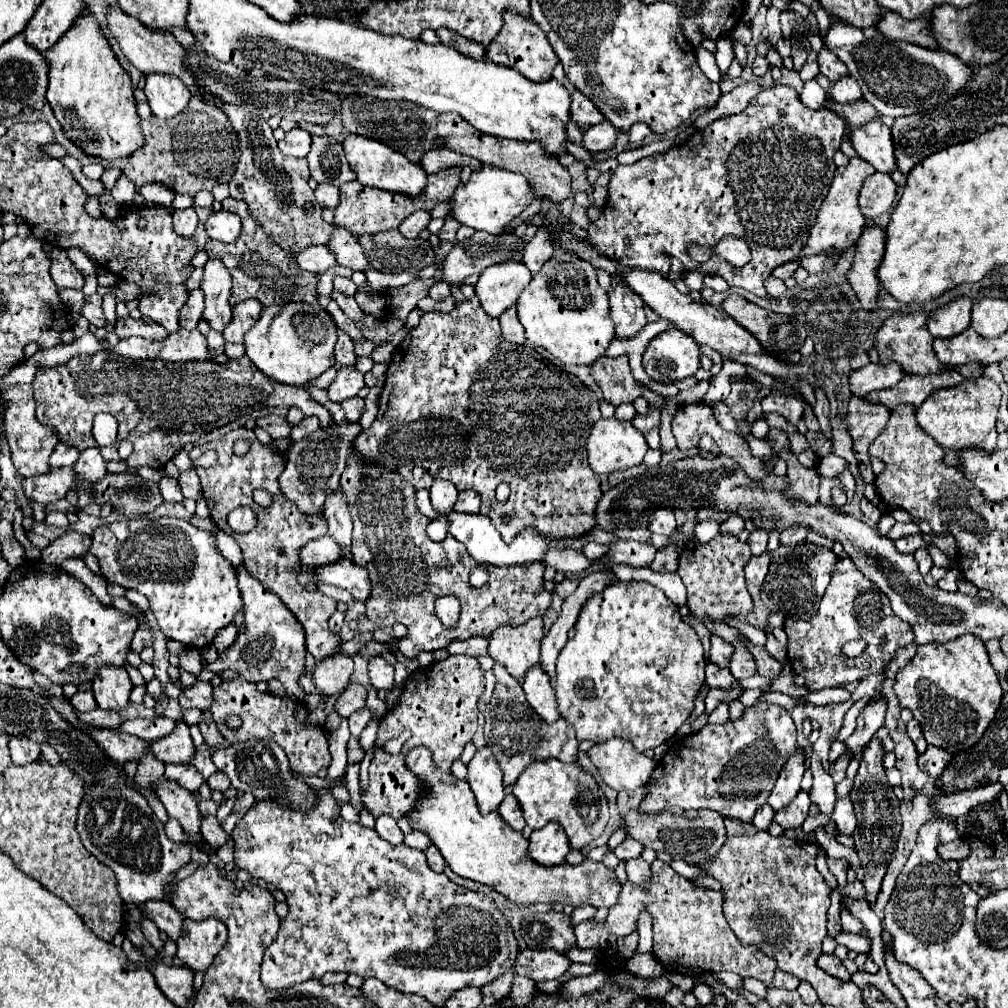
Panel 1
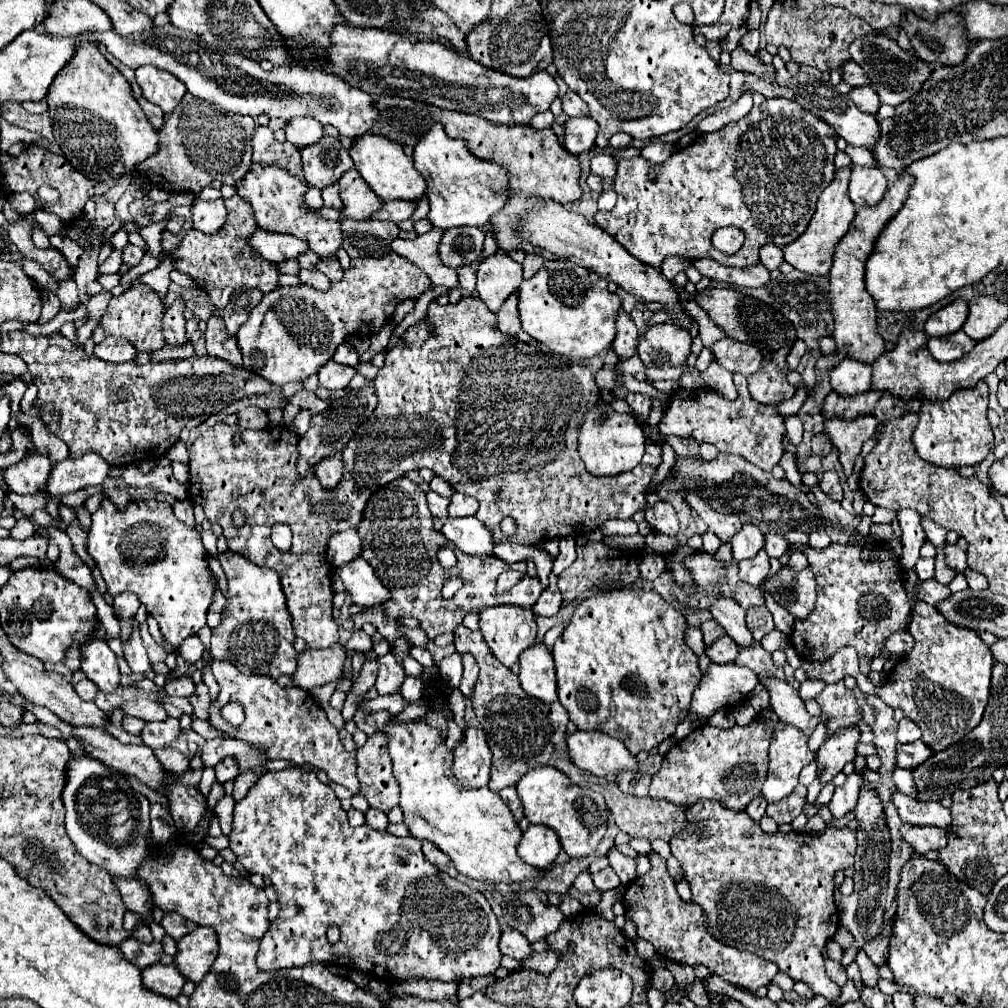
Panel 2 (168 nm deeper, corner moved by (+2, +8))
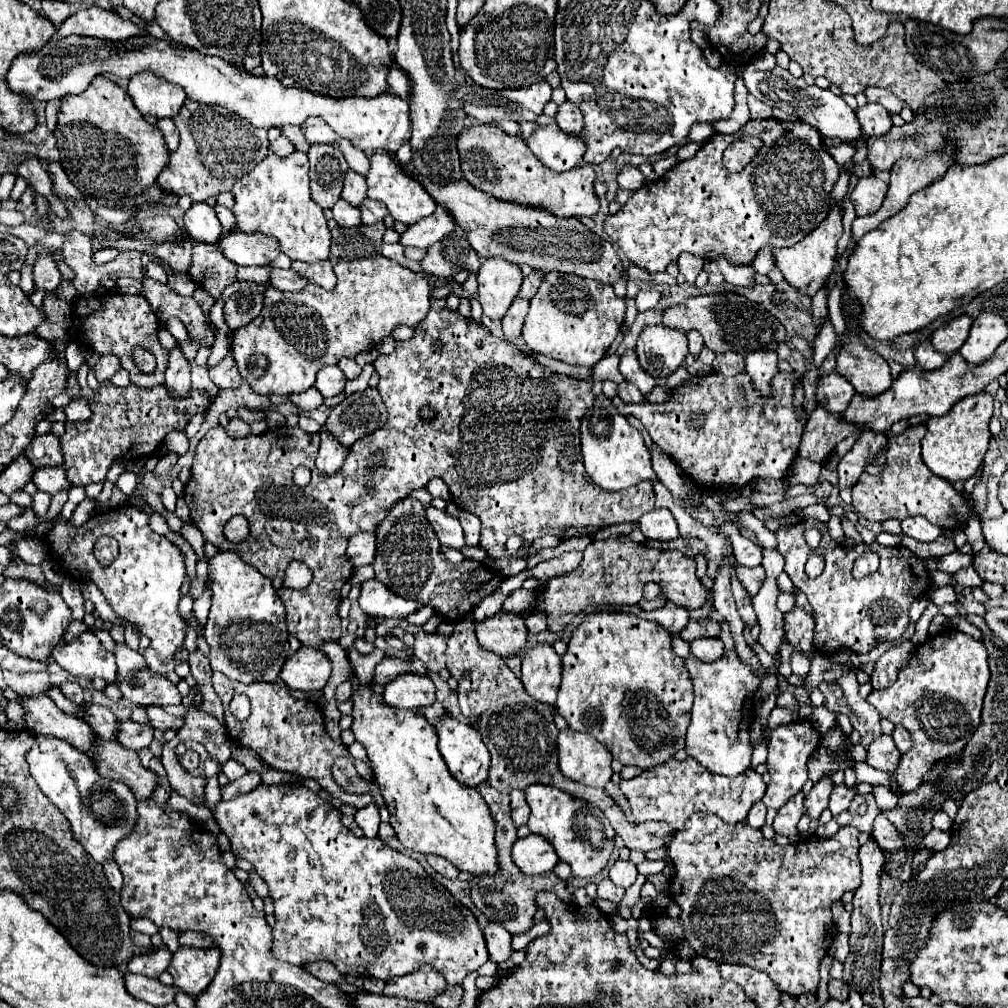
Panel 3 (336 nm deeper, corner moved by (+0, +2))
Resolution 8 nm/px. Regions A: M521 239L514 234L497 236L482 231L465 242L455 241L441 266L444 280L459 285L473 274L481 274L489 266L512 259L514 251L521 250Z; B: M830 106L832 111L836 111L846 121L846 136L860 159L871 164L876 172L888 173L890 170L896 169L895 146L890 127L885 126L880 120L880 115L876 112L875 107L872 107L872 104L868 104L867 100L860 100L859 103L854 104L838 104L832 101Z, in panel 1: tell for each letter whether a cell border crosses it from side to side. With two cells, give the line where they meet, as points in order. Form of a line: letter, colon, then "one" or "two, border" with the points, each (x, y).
A: one
B: two, border (879, 117), (872, 117), (862, 124), (847, 127)

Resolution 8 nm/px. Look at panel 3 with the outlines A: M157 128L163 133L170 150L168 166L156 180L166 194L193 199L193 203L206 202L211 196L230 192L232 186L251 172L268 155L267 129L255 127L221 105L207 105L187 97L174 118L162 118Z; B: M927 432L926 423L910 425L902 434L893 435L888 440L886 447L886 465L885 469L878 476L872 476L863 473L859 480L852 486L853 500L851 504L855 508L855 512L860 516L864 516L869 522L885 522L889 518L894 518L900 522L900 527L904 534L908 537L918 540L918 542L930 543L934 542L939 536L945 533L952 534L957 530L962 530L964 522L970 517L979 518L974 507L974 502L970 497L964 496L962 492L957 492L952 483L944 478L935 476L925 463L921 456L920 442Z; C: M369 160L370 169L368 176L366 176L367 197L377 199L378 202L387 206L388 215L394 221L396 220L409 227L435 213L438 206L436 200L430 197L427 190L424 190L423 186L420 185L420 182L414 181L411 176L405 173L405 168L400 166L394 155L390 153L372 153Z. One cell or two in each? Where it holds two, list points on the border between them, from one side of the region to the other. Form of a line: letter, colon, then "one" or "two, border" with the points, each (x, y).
A: two, border (172, 118), (172, 122), (178, 130), (179, 145), (170, 153)
B: two, border (900, 522), (907, 517), (920, 514), (929, 521), (939, 525), (946, 532)
C: one

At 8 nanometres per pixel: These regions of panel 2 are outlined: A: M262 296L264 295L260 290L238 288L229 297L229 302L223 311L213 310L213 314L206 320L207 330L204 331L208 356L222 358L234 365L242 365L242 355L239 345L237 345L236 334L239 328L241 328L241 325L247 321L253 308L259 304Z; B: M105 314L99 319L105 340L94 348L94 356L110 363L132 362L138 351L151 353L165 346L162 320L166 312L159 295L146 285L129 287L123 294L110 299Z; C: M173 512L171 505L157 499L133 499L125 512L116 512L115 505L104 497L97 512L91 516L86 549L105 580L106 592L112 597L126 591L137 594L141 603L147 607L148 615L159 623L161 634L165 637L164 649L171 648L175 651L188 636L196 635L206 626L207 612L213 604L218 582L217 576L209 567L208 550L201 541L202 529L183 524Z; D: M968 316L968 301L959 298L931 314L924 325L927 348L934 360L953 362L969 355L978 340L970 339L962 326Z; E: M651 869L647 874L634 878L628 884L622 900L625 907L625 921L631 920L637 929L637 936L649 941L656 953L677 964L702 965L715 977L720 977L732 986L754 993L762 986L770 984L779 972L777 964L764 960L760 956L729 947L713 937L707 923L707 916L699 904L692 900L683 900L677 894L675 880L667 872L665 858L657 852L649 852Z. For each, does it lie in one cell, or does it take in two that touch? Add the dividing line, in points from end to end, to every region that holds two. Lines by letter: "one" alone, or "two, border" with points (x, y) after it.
A: two, border (220, 311), (219, 315), (224, 326), (230, 334), (235, 336)
B: two, border (105, 335), (122, 336), (138, 350)
C: one
D: two, border (961, 330), (958, 329), (952, 334), (940, 337), (928, 337)
E: one

